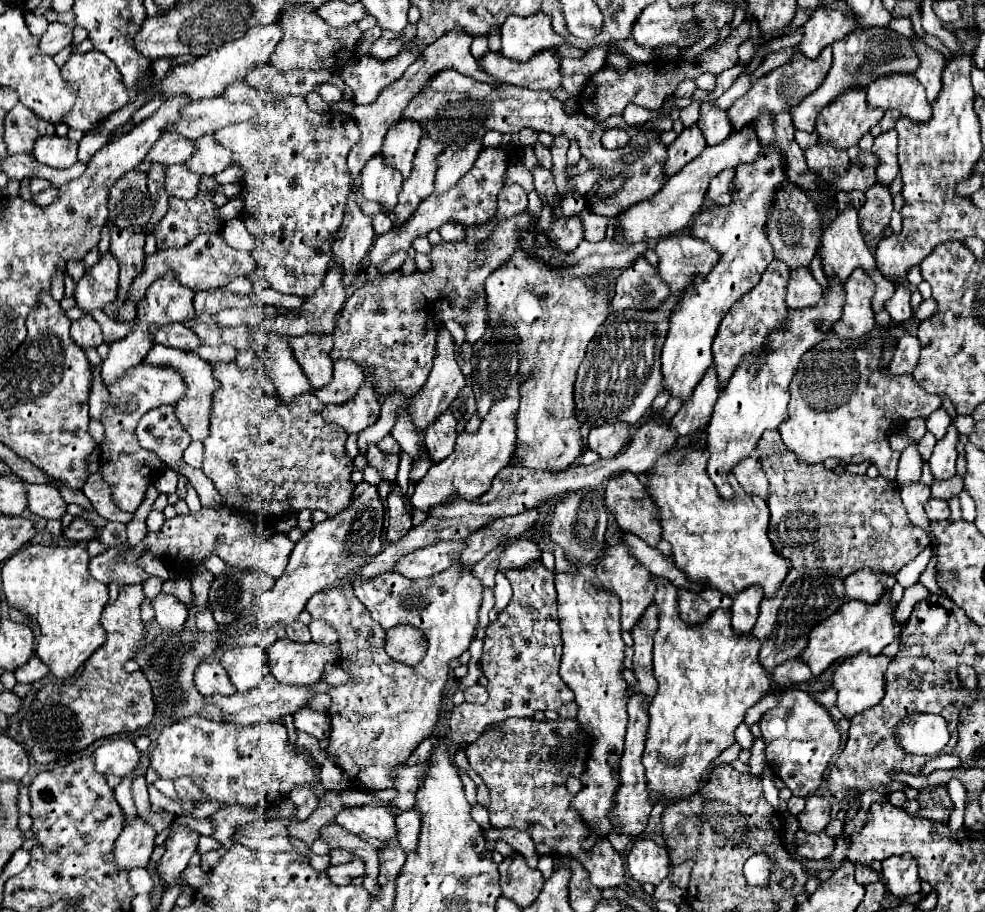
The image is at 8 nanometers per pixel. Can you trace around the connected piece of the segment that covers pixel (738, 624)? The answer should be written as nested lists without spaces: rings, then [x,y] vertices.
[[[750,586],[734,598],[732,626],[736,634],[746,634],[750,632],[750,628],[754,628],[756,618],[758,618],[758,604],[762,602],[762,598],[764,596],[758,586]]]

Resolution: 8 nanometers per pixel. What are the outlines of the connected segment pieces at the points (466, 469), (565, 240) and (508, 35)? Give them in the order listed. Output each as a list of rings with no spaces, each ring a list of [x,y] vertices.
[[[516,374],[504,392],[504,398],[496,400],[492,404],[490,412],[482,418],[480,428],[474,434],[460,432],[456,438],[454,452],[446,460],[430,466],[428,474],[416,484],[416,490],[412,496],[412,504],[418,510],[428,514],[434,506],[446,502],[452,492],[458,492],[458,498],[464,498],[464,500],[478,500],[478,496],[482,496],[484,492],[490,490],[494,476],[504,466],[510,464],[510,458],[516,448],[516,414],[518,414],[520,384],[524,380],[526,380],[526,376]]]
[[[543,205],[536,234],[546,234],[546,238],[550,242],[554,242],[560,252],[570,254],[584,240],[580,215],[570,218],[561,217],[558,220],[554,220],[550,216],[552,216],[552,209]]]
[[[536,12],[534,16],[520,18],[508,16],[502,26],[502,54],[512,60],[528,60],[532,54],[564,44],[552,28],[550,16]]]

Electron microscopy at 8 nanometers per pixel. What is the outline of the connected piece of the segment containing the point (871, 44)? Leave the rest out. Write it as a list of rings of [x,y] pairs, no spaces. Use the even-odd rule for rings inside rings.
[[[858,28],[852,34],[848,34],[844,40],[832,44],[834,50],[834,62],[832,68],[824,80],[824,84],[812,92],[810,96],[806,96],[806,100],[802,104],[798,104],[796,108],[792,108],[792,120],[798,122],[798,130],[804,132],[814,132],[814,124],[816,124],[816,116],[820,114],[820,110],[830,104],[836,96],[840,96],[842,92],[850,90],[850,88],[866,88],[874,78],[878,76],[886,76],[886,74],[914,74],[918,68],[918,58],[914,54],[914,46],[910,38],[898,36],[896,32],[888,30],[888,28]]]

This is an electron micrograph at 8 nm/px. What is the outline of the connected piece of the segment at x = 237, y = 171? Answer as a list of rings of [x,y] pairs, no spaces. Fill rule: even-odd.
[[[230,166],[230,168],[226,168],[224,172],[216,174],[214,180],[216,180],[218,184],[230,184],[230,182],[232,182],[232,184],[238,184],[238,182],[242,180],[242,168]]]

